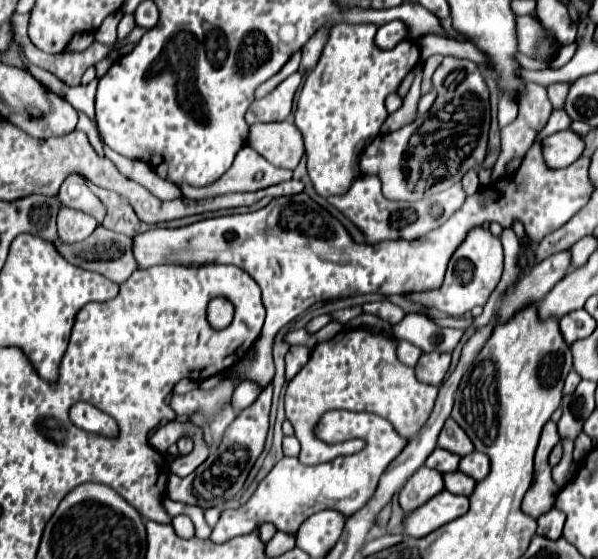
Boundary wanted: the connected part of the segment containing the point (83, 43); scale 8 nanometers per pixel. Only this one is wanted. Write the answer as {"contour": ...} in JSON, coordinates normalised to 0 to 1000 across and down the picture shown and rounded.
{"contour":[[[134,57],[130,64],[124,64],[124,72],[117,72],[117,79],[114,79],[114,86],[120,89],[120,93],[134,93],[134,89],[144,89],[151,79],[157,75],[157,64],[147,57]]]}

